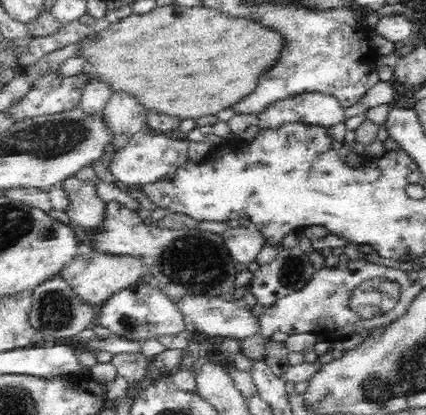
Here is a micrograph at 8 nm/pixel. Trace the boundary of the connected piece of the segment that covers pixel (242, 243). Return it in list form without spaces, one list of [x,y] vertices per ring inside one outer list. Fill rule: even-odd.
[[[228,227],[222,233],[222,239],[236,263],[255,267],[256,257],[266,245],[266,238],[256,227]]]

